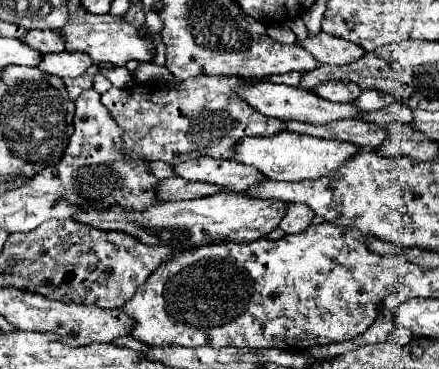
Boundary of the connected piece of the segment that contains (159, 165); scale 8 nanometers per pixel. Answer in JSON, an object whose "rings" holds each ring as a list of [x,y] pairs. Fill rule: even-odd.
{"rings":[[[151,161],[151,163],[149,163],[149,167],[151,167],[151,171],[153,171],[153,175],[155,175],[157,179],[175,177],[173,167],[171,167],[171,165],[167,165],[167,163],[163,163],[163,161]]]}

